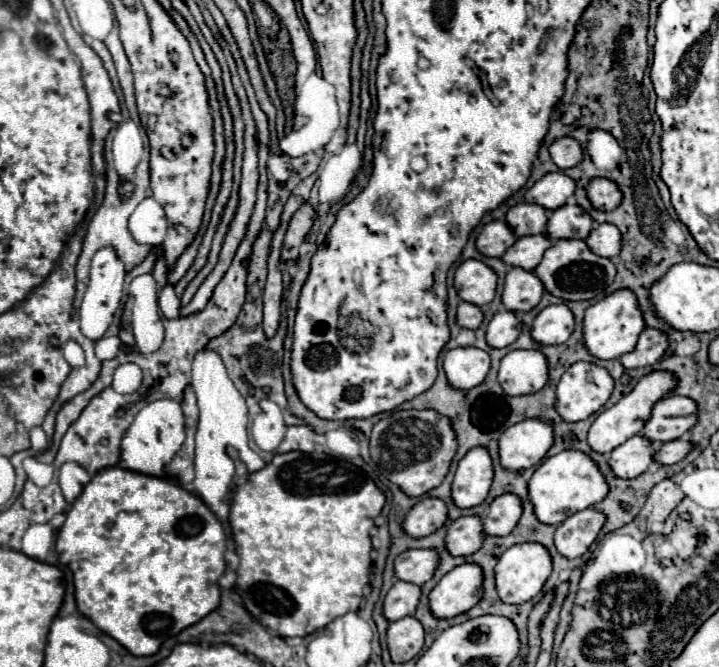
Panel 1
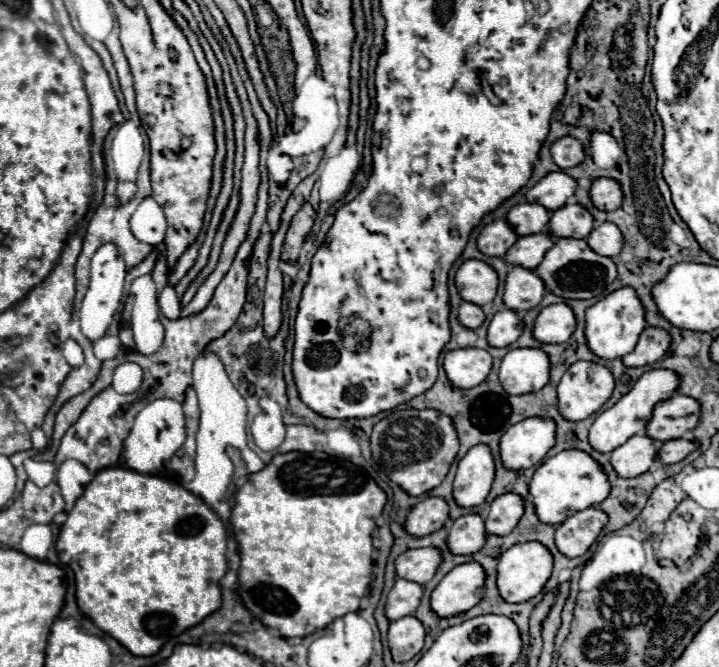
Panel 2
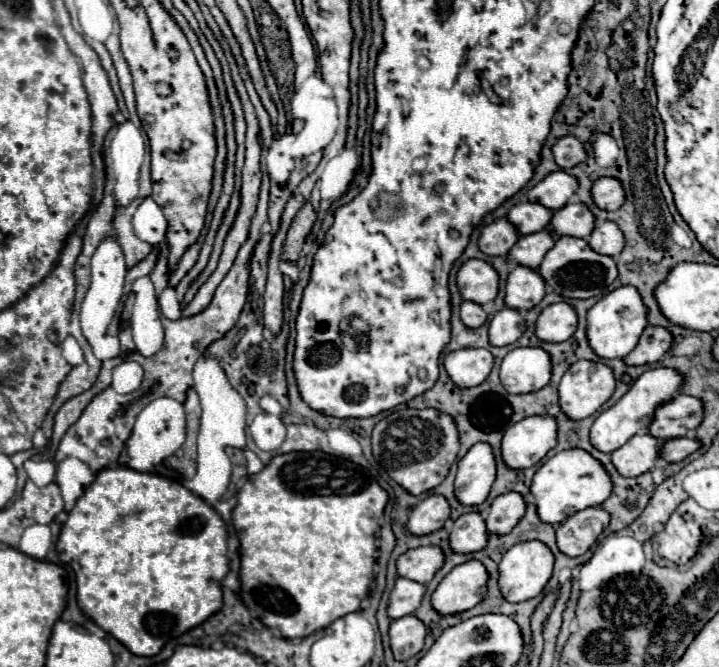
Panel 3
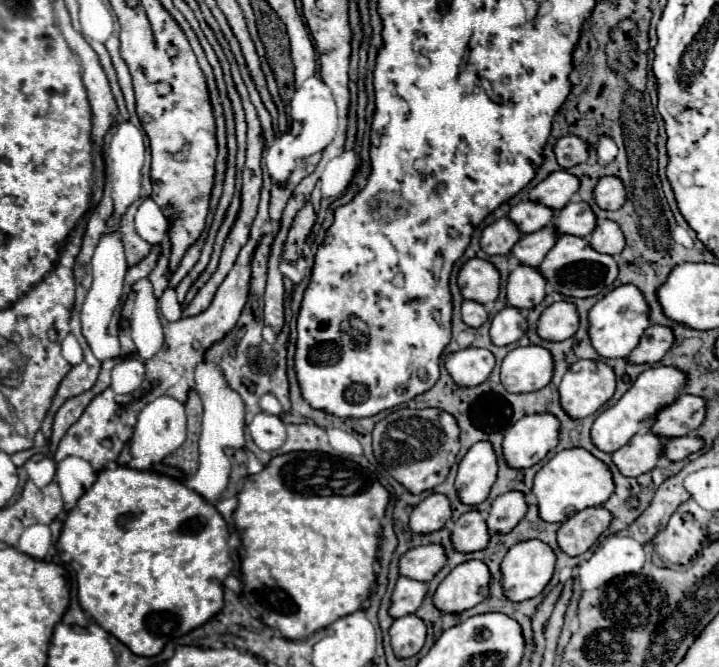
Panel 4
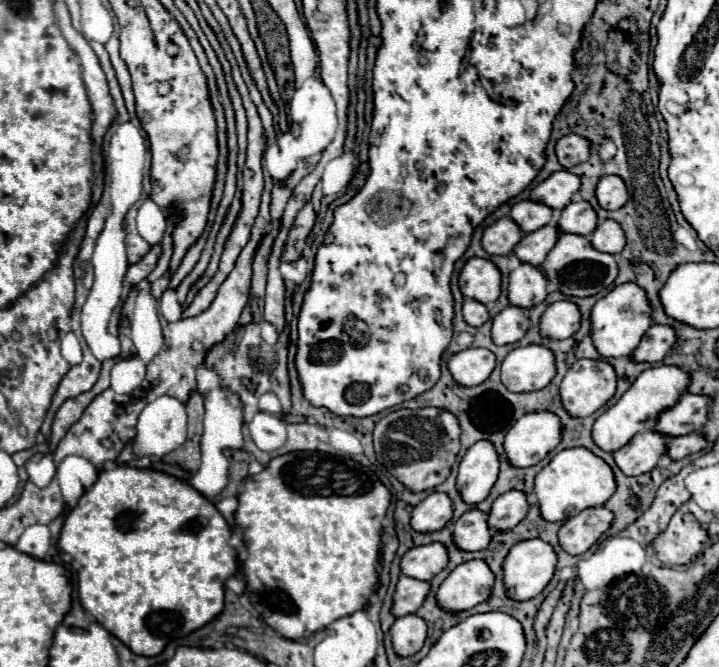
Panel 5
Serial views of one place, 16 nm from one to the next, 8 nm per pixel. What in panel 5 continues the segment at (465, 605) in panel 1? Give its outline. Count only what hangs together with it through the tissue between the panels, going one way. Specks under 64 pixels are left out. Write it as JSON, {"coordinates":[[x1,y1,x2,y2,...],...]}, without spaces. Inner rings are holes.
{"coordinates":[[470,560,456,566,438,586,436,604,446,612,462,612,474,608,488,598,492,588,492,572,482,560]]}

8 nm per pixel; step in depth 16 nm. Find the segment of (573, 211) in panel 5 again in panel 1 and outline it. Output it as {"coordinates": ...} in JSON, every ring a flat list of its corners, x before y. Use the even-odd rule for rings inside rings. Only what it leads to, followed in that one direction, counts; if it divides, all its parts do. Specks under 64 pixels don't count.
{"coordinates":[[566,204,550,212,546,224,546,236,550,240,586,240,590,230,590,216,576,204]]}

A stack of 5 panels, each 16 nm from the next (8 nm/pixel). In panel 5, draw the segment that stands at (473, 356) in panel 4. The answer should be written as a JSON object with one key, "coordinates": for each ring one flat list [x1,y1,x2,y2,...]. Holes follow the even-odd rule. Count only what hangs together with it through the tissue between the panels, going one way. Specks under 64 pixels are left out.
{"coordinates":[[466,348,462,352,456,352,446,362,452,378,460,386,476,386,482,384,492,368,496,366,496,358,486,348]]}

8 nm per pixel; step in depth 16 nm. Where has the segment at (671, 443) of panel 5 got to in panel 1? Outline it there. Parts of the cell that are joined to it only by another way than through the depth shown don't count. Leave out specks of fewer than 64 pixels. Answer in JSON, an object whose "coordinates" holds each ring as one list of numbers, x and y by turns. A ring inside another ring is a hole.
{"coordinates":[[672,440,672,444,662,444,662,446,654,452,654,462,662,464,662,466,670,466,670,464,680,462,690,450,692,450,690,442]]}

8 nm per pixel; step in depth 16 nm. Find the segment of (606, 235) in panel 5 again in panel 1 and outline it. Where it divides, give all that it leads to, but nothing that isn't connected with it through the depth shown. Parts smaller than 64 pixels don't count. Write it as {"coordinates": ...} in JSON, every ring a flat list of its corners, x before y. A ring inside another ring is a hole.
{"coordinates":[[600,224,596,230,590,232,586,244,594,254,602,258,614,258,620,254,622,248,620,230,614,224]]}

